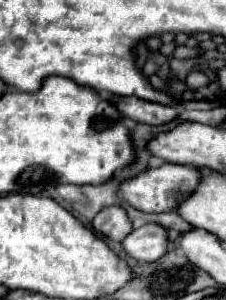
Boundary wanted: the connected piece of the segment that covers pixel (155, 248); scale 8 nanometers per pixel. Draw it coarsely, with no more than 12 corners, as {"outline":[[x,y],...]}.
{"outline":[[160,223],[134,229],[126,255],[156,261],[172,249],[172,233]]}

